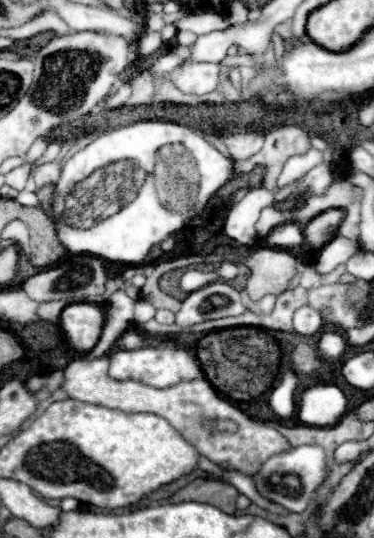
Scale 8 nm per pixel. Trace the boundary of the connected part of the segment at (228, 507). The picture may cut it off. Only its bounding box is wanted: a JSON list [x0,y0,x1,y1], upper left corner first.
[172,478,238,514]

